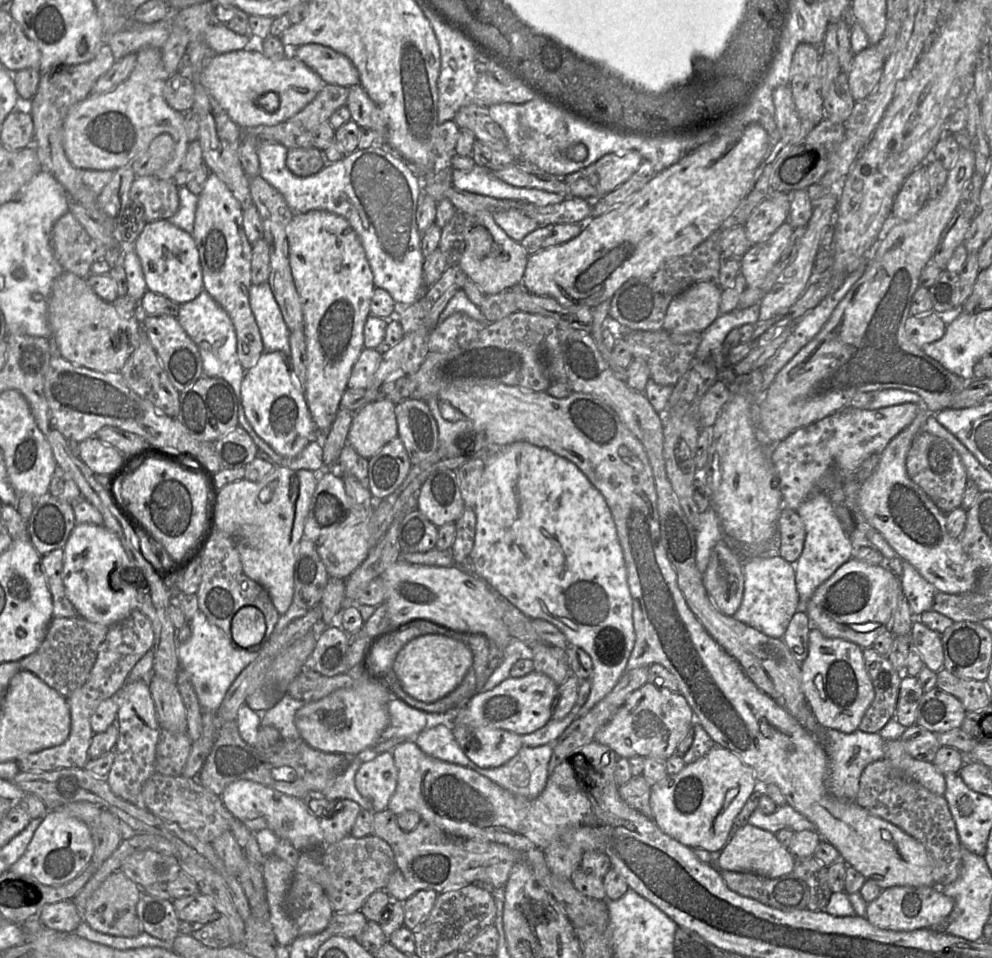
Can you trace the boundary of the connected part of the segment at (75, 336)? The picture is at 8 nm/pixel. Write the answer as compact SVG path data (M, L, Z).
M65 270L52 285L48 299L48 322L61 357L78 366L99 372L119 372L142 338L140 316L122 317L112 303L104 301L94 292L86 279Z

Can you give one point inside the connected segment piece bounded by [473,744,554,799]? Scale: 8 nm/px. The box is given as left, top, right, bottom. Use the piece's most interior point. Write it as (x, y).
(526, 774)

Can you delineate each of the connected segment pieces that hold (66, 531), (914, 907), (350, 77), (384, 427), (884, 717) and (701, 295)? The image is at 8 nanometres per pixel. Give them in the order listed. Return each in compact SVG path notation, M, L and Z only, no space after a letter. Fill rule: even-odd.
M50 495L36 500L28 520L28 537L36 551L44 556L64 548L76 522L70 503Z
M893 886L884 889L881 894L867 905L865 918L874 926L897 932L928 929L941 924L954 908L954 900L945 896L936 886Z
M310 43L295 48L290 53L318 74L326 84L343 87L360 84L358 70L350 59L330 47Z
M381 397L364 405L354 414L347 444L360 456L369 459L398 436L395 404Z
M872 647L864 648L862 655L873 685L874 699L858 729L866 733L879 733L895 716L904 672L897 671L886 656L881 656Z
M694 283L671 300L662 328L677 333L703 332L720 315L721 293L713 283Z

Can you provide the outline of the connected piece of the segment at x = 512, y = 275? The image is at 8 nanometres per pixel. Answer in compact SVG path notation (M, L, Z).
M481 211L473 215L465 215L464 251L457 265L483 293L495 294L520 284L528 258L521 243L510 238L496 224L493 213Z

